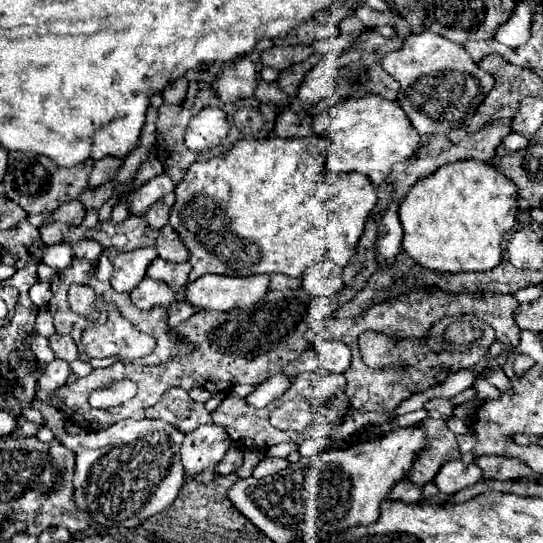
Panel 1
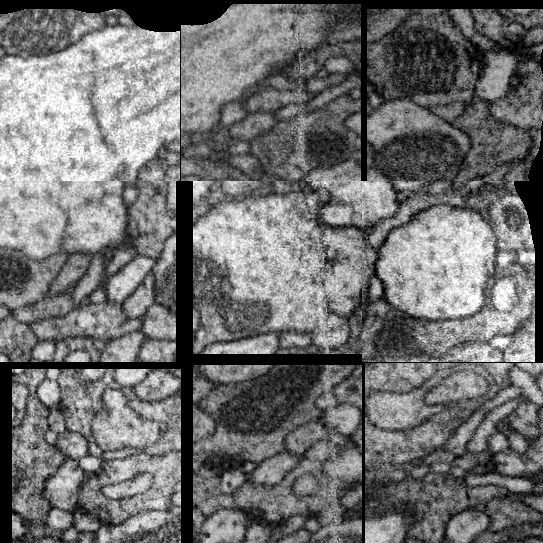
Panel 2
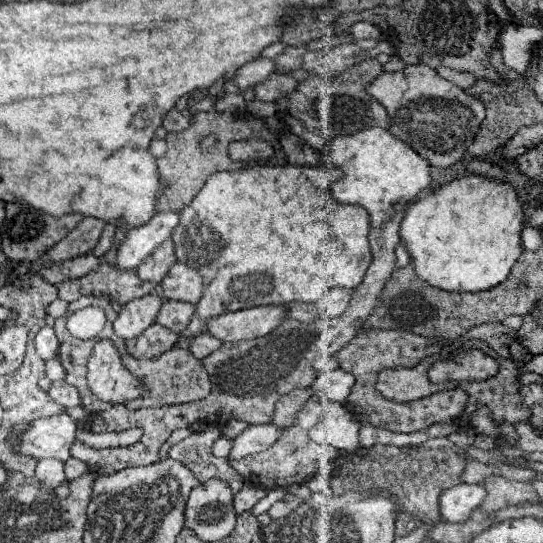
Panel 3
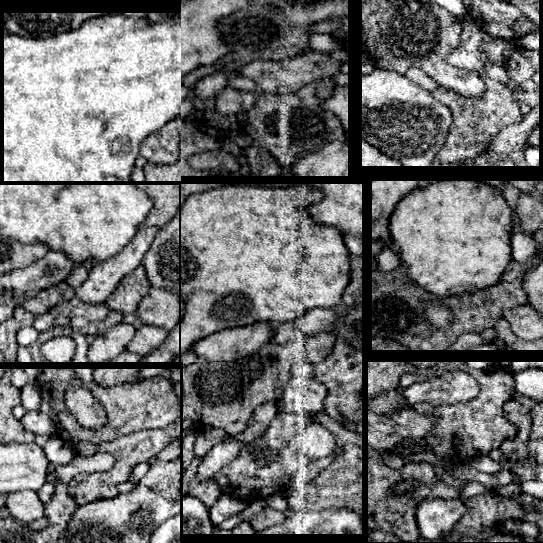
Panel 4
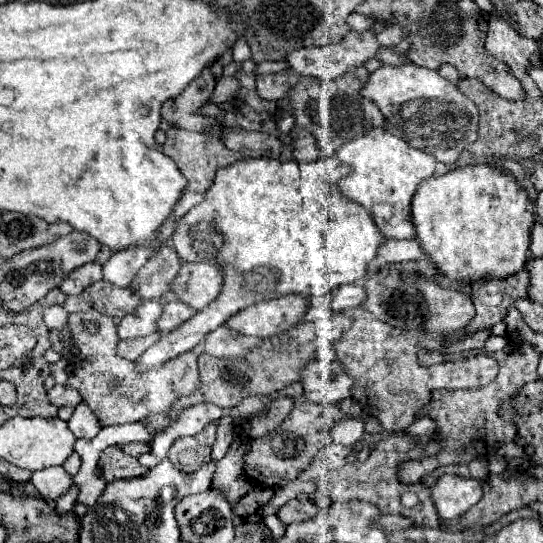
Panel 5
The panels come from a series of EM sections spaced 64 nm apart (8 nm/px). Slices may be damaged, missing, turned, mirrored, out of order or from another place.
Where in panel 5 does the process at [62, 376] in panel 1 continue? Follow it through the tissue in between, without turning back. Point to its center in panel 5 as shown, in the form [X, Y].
[35, 444]

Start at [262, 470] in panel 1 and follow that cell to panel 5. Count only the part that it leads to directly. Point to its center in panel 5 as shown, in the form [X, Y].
[294, 511]

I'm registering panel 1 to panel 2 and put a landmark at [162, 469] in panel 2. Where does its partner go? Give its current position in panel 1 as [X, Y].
[147, 382]

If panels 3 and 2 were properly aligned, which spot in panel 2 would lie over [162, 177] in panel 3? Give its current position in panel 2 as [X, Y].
[140, 218]

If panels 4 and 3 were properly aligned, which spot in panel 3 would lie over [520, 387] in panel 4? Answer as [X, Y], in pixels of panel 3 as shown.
[540, 369]

